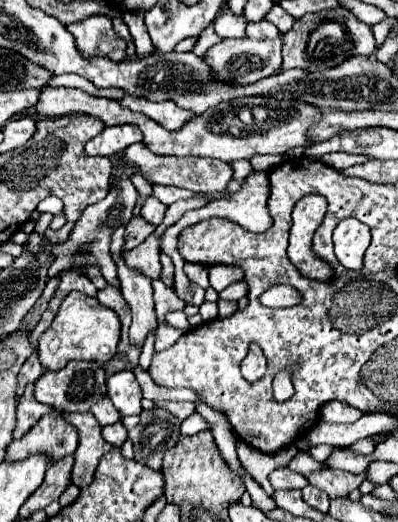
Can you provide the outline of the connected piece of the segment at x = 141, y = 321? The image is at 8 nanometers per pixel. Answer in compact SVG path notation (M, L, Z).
M119 226L111 234L111 258L117 266L117 276L119 276L119 288L133 312L133 324L129 328L129 340L131 344L143 346L145 336L149 330L157 328L157 316L155 316L155 306L153 306L153 288L151 280L141 272L133 270L127 266L123 254L125 254L125 226Z

